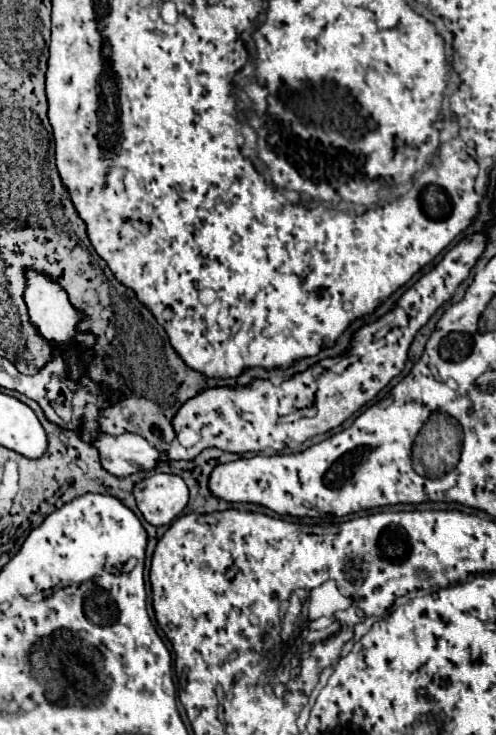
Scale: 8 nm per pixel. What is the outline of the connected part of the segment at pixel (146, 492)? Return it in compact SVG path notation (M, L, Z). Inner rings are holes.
M155 472L135 484L133 496L147 522L153 526L169 524L187 506L189 490L175 474Z

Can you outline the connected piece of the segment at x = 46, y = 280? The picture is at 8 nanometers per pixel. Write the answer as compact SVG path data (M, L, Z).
M33 268L25 270L25 284L27 284L27 288L25 288L25 292L23 292L23 300L25 300L25 304L27 304L29 320L31 320L31 324L37 328L37 332L39 332L45 340L49 340L49 342L55 340L55 342L65 344L65 348L69 348L69 350L73 350L73 348L77 348L79 344L83 344L83 346L85 346L85 352L81 354L81 358L83 358L85 364L89 366L89 364L93 362L93 358L95 358L93 346L95 346L97 336L95 336L93 332L81 332L81 330L77 330L79 322L85 320L85 314L83 314L81 310L77 310L77 308L69 302L69 296L67 296L65 288L63 288L59 282L55 282L49 274L45 274L45 272L41 272L41 270L33 270Z

